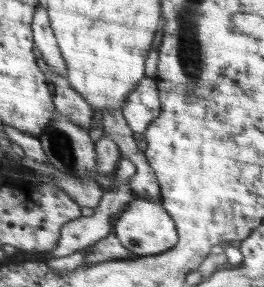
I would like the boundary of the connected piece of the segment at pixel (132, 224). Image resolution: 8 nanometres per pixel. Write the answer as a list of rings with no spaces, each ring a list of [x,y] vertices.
[[[135,198],[121,212],[113,223],[113,232],[117,240],[133,255],[158,255],[171,250],[178,244],[179,235],[174,218],[154,200]]]

